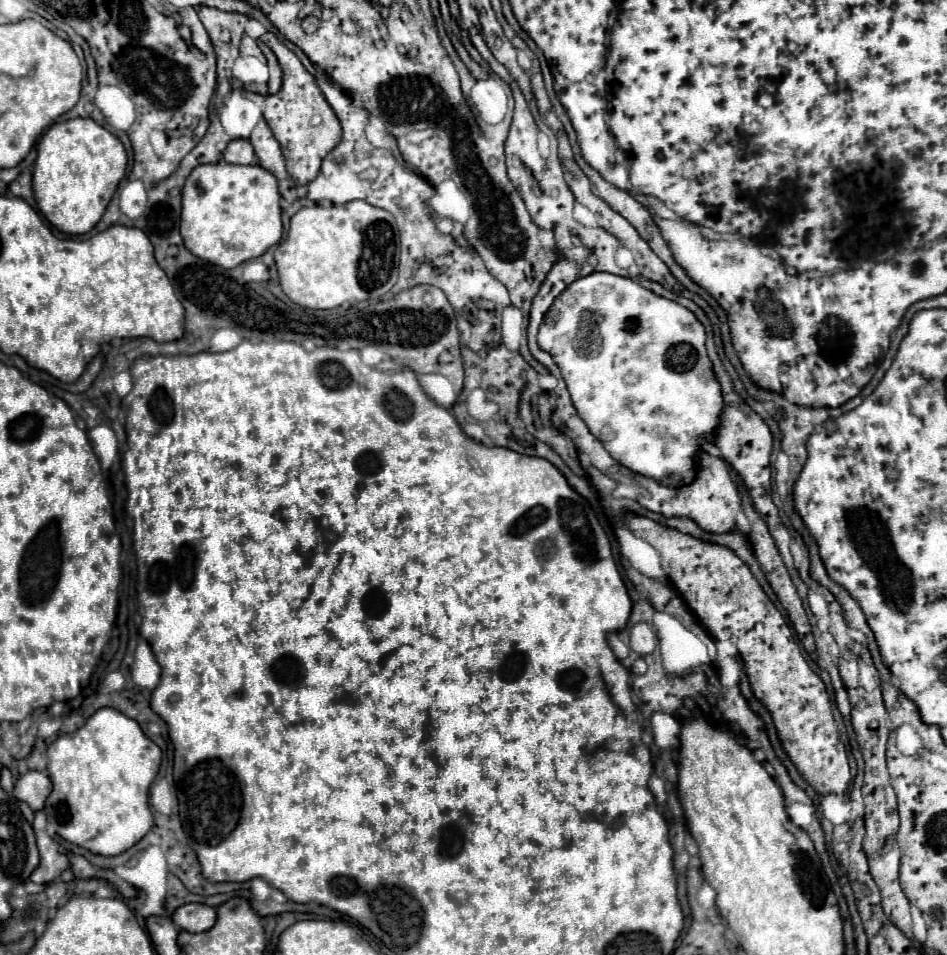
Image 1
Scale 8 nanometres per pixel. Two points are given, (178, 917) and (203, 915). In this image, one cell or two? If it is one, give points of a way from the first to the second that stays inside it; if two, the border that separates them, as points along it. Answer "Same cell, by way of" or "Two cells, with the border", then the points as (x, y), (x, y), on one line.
Same cell, by way of (192, 920)

